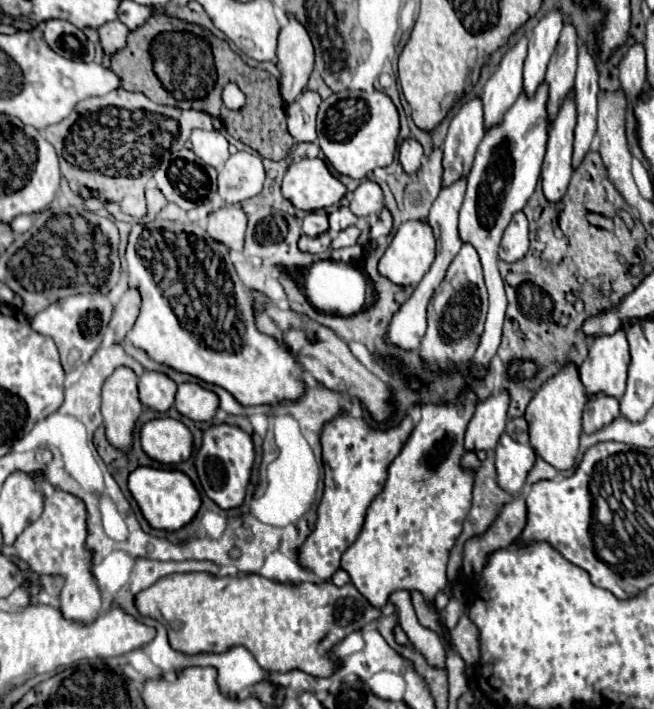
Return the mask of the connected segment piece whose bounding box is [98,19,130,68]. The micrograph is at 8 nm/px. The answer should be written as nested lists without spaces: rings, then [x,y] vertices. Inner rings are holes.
[[[114,19],[114,21],[108,21],[102,27],[98,27],[98,33],[100,33],[102,47],[104,47],[102,65],[109,68],[110,55],[120,51],[126,45],[126,37],[128,37],[130,29],[124,27],[124,23],[120,23],[118,19]]]

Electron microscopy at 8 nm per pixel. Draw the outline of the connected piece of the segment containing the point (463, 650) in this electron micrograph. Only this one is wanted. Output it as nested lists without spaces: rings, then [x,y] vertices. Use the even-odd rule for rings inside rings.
[[[468,617],[458,619],[456,627],[452,629],[452,643],[466,665],[474,665],[478,661],[478,657],[480,657],[478,629]]]

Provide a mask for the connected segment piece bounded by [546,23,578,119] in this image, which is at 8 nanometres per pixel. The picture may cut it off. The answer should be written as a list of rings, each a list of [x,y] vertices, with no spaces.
[[[566,23],[546,71],[546,83],[550,85],[550,99],[548,99],[550,119],[556,117],[564,97],[572,89],[576,75],[576,55],[578,55],[578,33],[574,25]]]

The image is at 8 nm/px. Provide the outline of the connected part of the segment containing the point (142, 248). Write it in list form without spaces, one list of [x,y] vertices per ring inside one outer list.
[[[154,223],[154,225],[135,224],[130,232],[130,241],[126,249],[126,271],[128,271],[128,283],[132,287],[138,287],[142,295],[142,307],[140,315],[128,331],[128,339],[144,349],[154,361],[174,367],[182,373],[190,373],[194,377],[200,377],[206,383],[214,383],[230,391],[242,405],[274,405],[284,399],[300,399],[306,385],[300,379],[300,367],[294,359],[294,355],[286,349],[282,349],[272,337],[260,333],[254,323],[252,313],[252,297],[250,291],[242,285],[238,279],[228,249],[222,243],[206,239],[206,233],[202,227],[190,227],[190,225],[174,225],[174,223]]]

